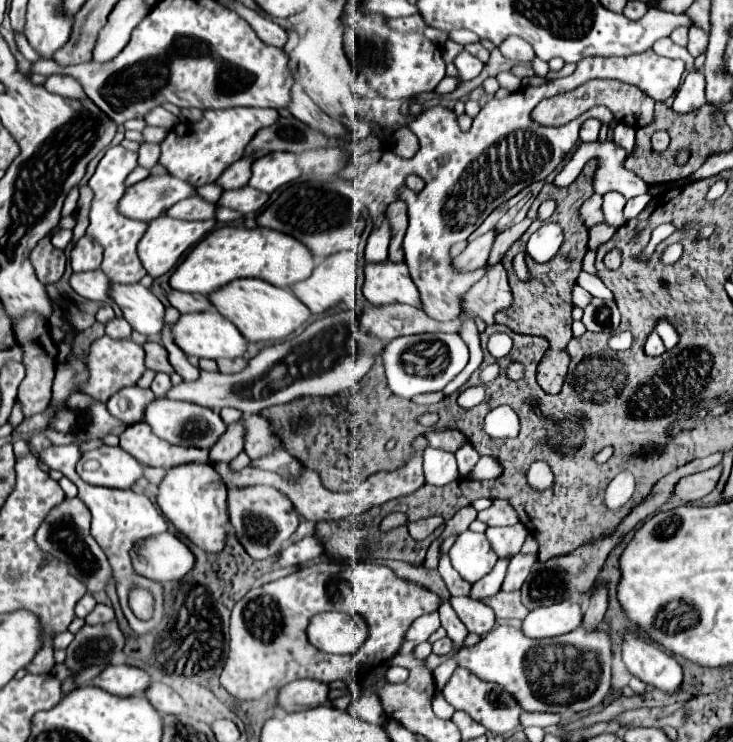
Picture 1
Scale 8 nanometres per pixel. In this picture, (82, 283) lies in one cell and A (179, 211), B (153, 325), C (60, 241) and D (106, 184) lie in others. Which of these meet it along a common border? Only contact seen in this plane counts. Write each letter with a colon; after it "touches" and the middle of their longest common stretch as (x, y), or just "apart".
A: apart
B: touches (109, 292)
C: apart
D: touches (106, 275)

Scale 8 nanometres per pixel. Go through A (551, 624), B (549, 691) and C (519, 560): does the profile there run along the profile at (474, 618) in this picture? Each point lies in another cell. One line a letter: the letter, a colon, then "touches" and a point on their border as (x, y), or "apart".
A: apart
B: touches (488, 632)
C: apart

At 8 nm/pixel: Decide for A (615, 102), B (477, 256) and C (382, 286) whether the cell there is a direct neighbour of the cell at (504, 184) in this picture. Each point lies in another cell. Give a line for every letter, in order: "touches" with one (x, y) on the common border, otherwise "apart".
A: touches (592, 106)
B: touches (465, 271)
C: touches (413, 282)

